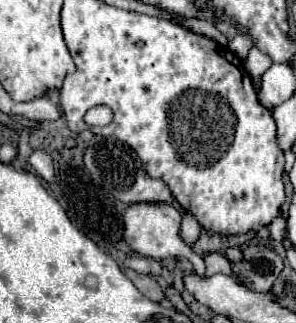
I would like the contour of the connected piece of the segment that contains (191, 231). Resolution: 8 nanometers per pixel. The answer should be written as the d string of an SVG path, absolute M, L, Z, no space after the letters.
M185 214L185 216L183 216L180 235L188 245L194 245L199 236L201 236L201 226L199 226L199 222L197 222L191 214Z

